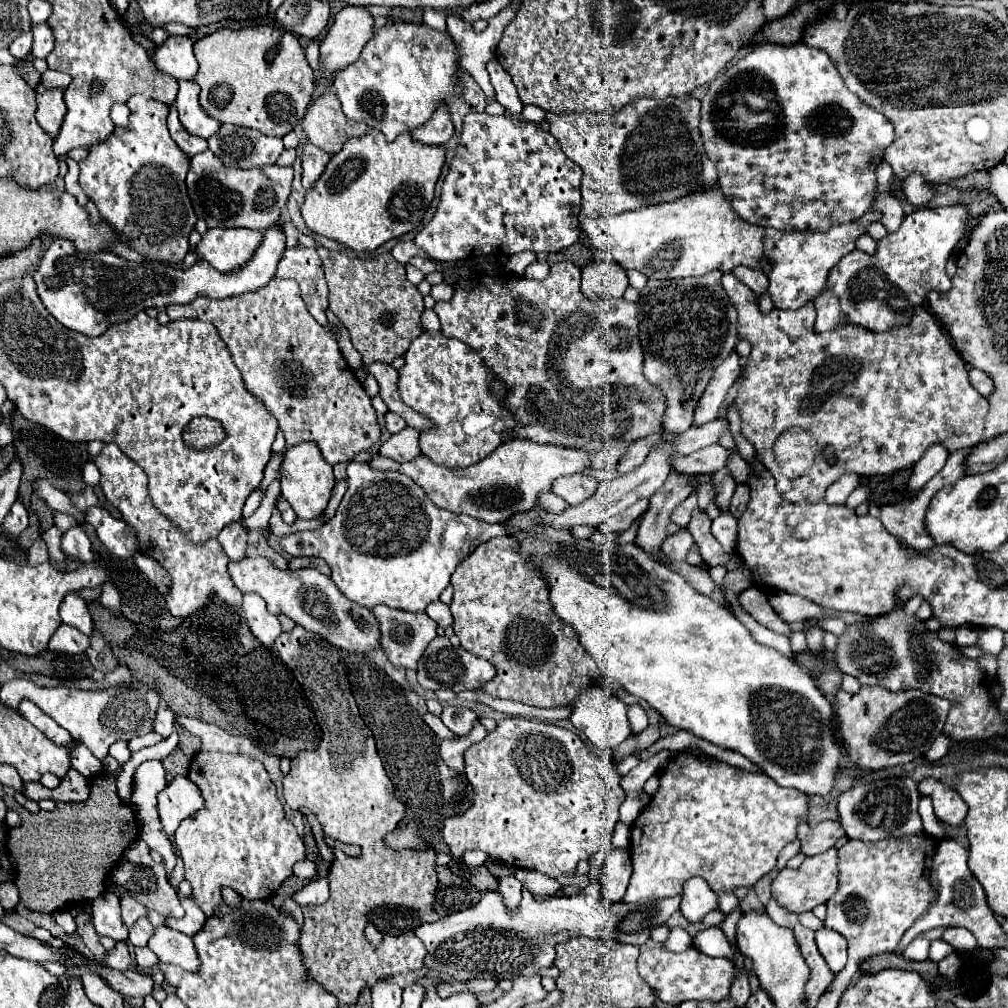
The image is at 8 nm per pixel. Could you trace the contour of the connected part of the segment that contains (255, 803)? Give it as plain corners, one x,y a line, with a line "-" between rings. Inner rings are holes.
201,751
193,757
187,777
199,787
205,805
179,825
173,835
173,843
185,863
185,881
191,883
193,901
199,903
199,909
205,913
205,917
217,917
215,913
219,913
219,905
223,905
221,887
231,887
245,899
271,899
279,885
291,877
291,867
305,859
305,845
293,823
285,819
283,805
275,795
275,785
261,761
247,755

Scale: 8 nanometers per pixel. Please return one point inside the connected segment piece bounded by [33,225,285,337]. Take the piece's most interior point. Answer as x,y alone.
116,289

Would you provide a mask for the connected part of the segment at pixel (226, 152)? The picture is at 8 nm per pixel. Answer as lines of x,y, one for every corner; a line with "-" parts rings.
221,125
207,143
209,151
213,151
223,165
239,169
275,165
283,151
283,141
279,137
269,137
237,125

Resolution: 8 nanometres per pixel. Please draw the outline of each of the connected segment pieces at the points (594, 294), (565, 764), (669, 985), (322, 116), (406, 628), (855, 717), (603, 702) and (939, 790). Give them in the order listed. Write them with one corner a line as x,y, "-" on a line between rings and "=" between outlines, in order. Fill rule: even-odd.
611,259
595,261
583,267
581,275
583,275
581,289
591,301
599,301
607,297
624,297
636,303
639,301
640,294
629,285
625,269
=
509,717
497,723
497,729
491,731
483,741
473,743
465,753
465,777
469,781
469,785
475,789
477,799
473,801
473,805
469,807
469,811
465,811
461,817
451,817
445,821
443,827
443,839
447,841
447,845
451,847
451,855
453,857
461,857
467,849
479,849
483,853
487,853
491,859
503,861
505,865
513,865
513,867
521,867
521,869
539,869
543,873
547,873
549,877
567,877
567,875
575,875
575,867
581,859
589,859
595,851
599,851
601,847
609,847
611,839
613,839
613,831
615,825
619,821
619,805
625,799
625,791
621,789
621,777
615,773
613,761
607,757
599,757
595,755
573,731
569,729
561,729
557,725
551,723
543,723
543,721
531,721
531,719
523,719
523,717
=
651,947
651,949
641,951
637,963
639,963
641,977
655,989
657,997
661,1001
673,1003
673,1005
679,1005
689,999
721,1001
729,995
731,981
737,975
737,971
729,959
707,957
699,949
689,949
685,953
671,953
663,947
659,947
659,949
=
333,91
317,97
309,105
301,121
301,127
307,133
307,139
329,155
335,155
337,151
341,151
347,139
363,137
369,129
367,125
345,117
345,113
341,111
339,99
335,97
=
379,605
373,609
375,617
379,619
381,629
381,643
383,651
391,659
393,665
405,667
405,669
417,669
417,661
427,649
427,645
437,637
437,625
427,617
427,613
409,613
409,611
397,611
385,605
=
861,687
857,695
849,695
843,689
835,695
835,711
839,721
839,731
843,745
847,747
847,753
853,763
857,763
863,769
883,769
891,765
903,765
909,761
919,759
935,741
937,735
941,735
947,713
951,709
951,701
939,699
935,695
927,695
923,691
885,691
883,687
=
591,685
587,691
583,691
577,701
573,703
575,705
575,711
571,713
571,723
587,735
587,739
603,749
615,749
619,743
623,743
629,735
631,735
631,727
629,727
629,721
627,721
627,705
609,695
603,687
599,685
=
927,777
919,783
919,793
923,797
931,797
933,809
939,821
947,825
961,825
967,815
967,803
961,799
961,795
953,789
941,783
939,779

